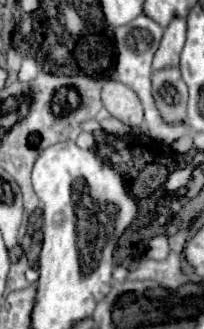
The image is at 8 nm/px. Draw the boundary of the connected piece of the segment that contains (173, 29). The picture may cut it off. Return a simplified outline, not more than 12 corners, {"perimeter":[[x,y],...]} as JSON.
{"perimeter":[[172,19],[154,55],[154,69],[178,65],[186,21]]}

